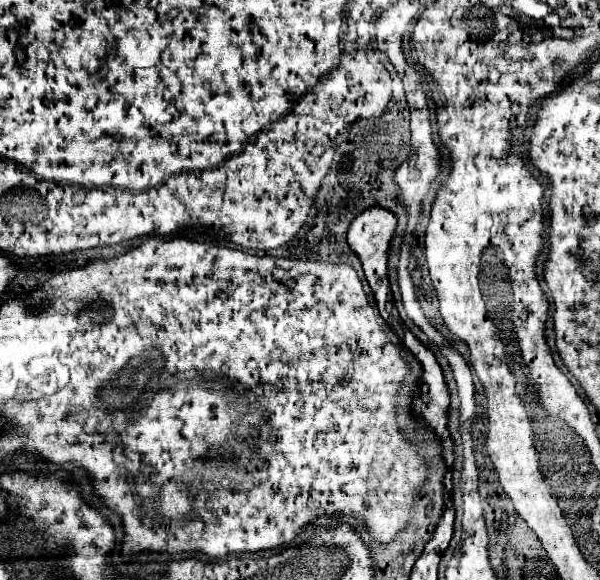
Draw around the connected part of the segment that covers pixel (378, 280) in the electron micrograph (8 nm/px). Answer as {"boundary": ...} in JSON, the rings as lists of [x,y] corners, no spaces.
{"boundary":[[[374,205],[374,207],[368,207],[364,209],[348,227],[348,245],[350,249],[358,255],[358,259],[362,261],[362,269],[364,269],[364,275],[366,275],[366,281],[374,293],[374,299],[378,305],[386,305],[388,301],[392,301],[392,293],[390,293],[390,287],[388,287],[388,277],[386,277],[386,257],[388,257],[388,247],[390,247],[390,239],[394,235],[394,229],[396,229],[396,217]]]}

